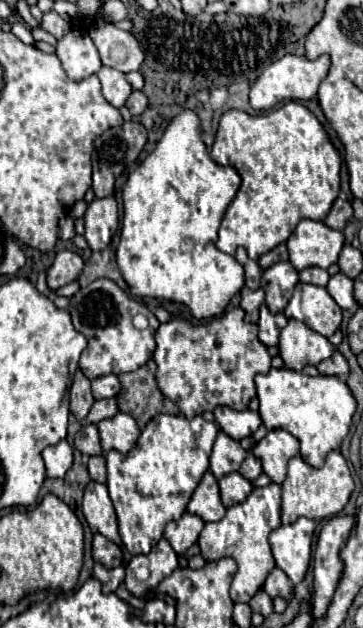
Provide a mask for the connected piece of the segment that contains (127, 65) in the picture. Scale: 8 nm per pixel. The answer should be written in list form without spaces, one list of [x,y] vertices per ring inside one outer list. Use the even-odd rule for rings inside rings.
[[[100,21],[90,29],[90,37],[100,53],[102,65],[122,73],[140,69],[144,53],[138,39],[130,31],[116,27],[112,21]]]

